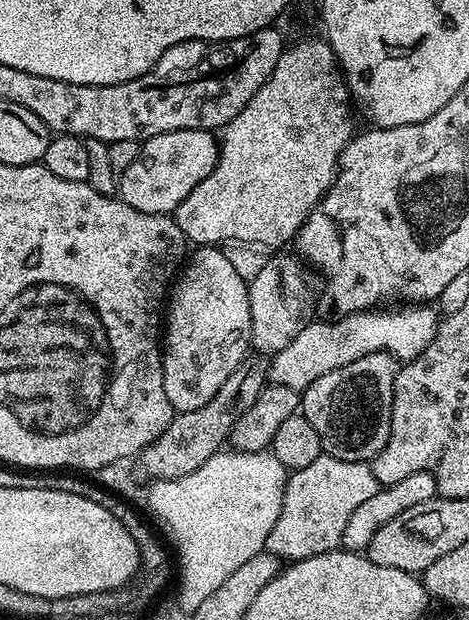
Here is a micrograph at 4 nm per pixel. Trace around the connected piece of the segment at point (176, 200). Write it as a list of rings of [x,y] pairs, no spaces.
[[[209,129],[169,131],[165,135],[150,137],[140,144],[133,164],[118,174],[118,196],[129,203],[129,207],[137,207],[137,211],[174,214],[189,191],[193,191],[193,187],[197,187],[197,183],[201,183],[201,179],[213,171],[219,158],[219,142],[220,138]]]

